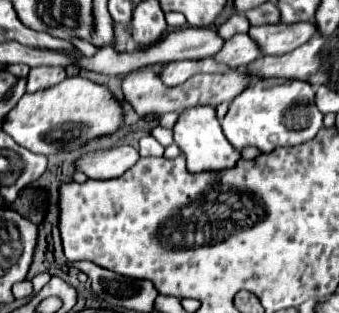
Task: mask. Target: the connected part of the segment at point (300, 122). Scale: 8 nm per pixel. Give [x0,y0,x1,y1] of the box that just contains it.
[221,79,323,153]

